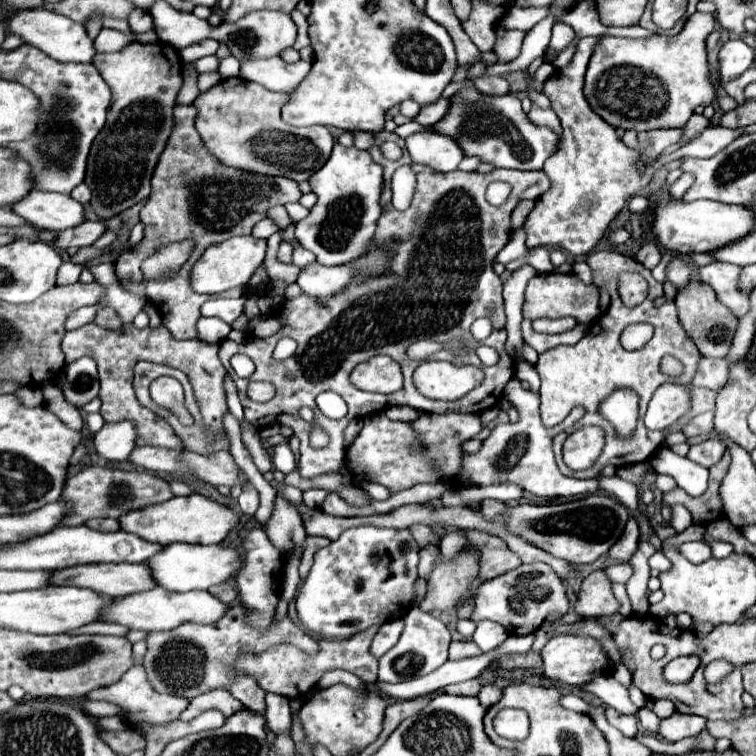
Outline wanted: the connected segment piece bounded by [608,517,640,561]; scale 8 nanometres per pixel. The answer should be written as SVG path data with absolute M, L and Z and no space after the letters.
M634 517L628 519L626 523L626 529L622 533L622 537L612 545L610 549L610 557L612 559L622 559L622 561L628 561L632 557L632 553L638 549L638 541L640 541L640 529L638 529L638 523Z

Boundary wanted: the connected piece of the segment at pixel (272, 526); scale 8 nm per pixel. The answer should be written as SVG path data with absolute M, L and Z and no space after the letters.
M276 493L272 517L264 527L266 527L268 539L282 553L288 553L294 545L302 545L306 539L306 531L298 509L282 493Z

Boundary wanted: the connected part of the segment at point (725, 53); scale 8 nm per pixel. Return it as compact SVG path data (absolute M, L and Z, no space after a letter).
M730 39L720 49L720 75L722 83L742 75L754 63L754 49L742 39Z

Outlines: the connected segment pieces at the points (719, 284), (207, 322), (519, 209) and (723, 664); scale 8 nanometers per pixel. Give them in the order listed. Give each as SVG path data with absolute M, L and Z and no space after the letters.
M710 263L706 267L702 267L700 271L702 275L702 281L708 283L718 299L732 311L736 313L736 317L744 317L750 309L750 299L748 299L748 293L740 293L736 289L736 283L738 283L738 275L740 275L740 267L738 265L732 265L732 263Z
M200 317L196 323L196 331L198 331L198 339L206 341L206 343L220 343L228 337L230 333L230 325L224 323L222 319L208 319L208 317Z
M523 200L516 206L511 214L511 225L513 228L520 228L524 225L534 205L535 202L533 200Z
M718 659L718 661L712 661L706 665L704 669L704 677L708 683L718 683L720 677L722 677L722 669L732 669L732 665L724 659Z

